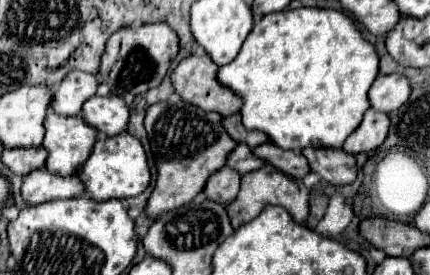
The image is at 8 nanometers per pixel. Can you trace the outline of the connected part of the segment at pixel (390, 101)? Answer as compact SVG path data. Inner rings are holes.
M388 74L388 76L378 76L374 80L374 84L368 92L368 98L370 98L374 110L392 112L410 98L410 92L412 92L412 86L406 76Z

